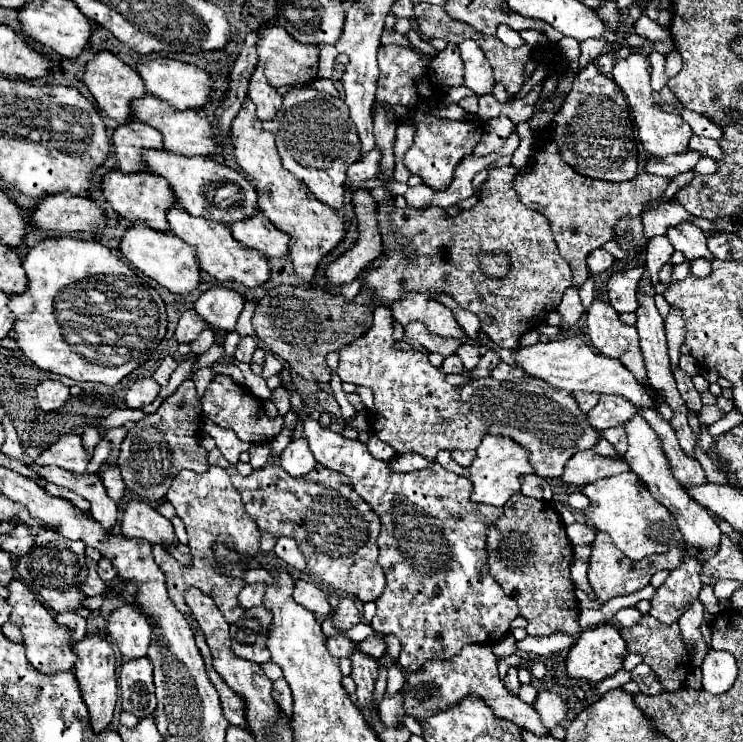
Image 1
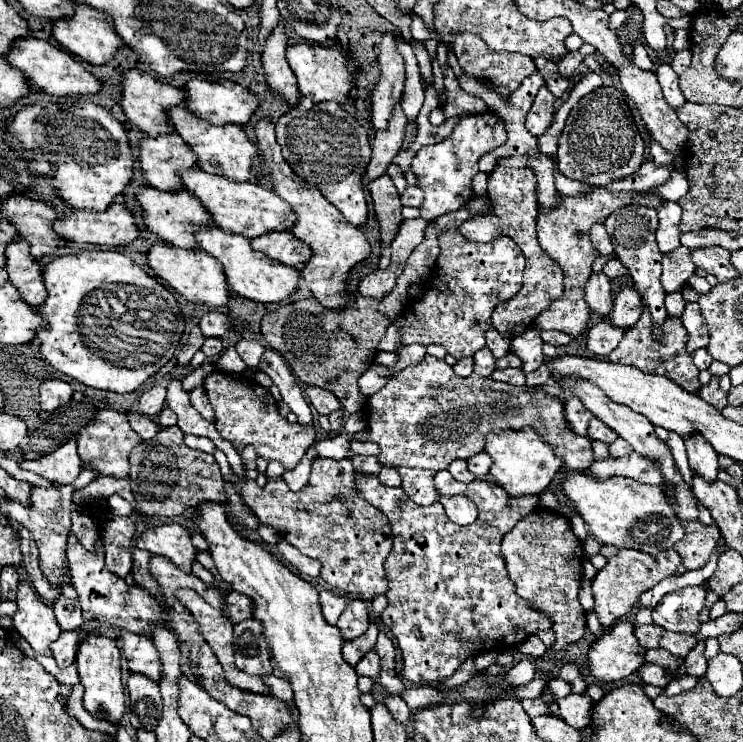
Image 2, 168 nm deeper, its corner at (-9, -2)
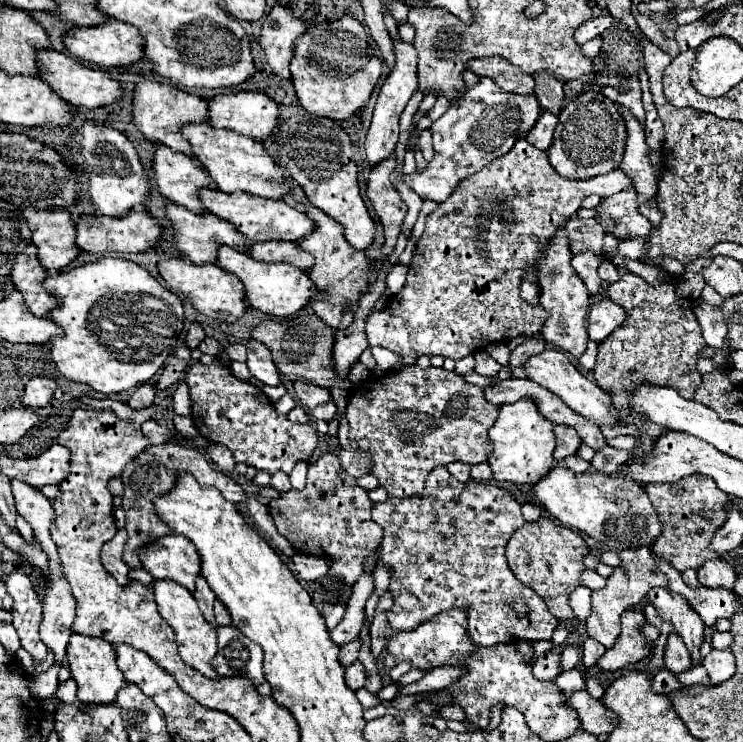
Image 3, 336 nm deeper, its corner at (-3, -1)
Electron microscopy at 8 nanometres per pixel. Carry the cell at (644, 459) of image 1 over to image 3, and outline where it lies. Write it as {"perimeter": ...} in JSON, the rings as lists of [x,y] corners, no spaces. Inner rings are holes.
{"perimeter":[[[554,347],[544,349],[542,355],[534,355],[530,357],[530,363],[522,365],[526,369],[528,379],[536,381],[538,385],[542,385],[544,389],[550,389],[554,395],[562,397],[562,401],[574,409],[576,413],[580,413],[582,417],[590,419],[596,425],[622,425],[622,419],[618,415],[618,409],[612,405],[610,395],[606,391],[602,391],[592,379],[588,379],[586,375],[582,375],[574,363],[570,363],[570,359],[560,353]]]}

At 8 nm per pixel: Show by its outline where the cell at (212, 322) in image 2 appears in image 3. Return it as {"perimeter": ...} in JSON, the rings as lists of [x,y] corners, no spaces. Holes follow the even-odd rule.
{"perimeter":[[[192,323],[190,329],[188,329],[188,333],[186,333],[186,343],[188,343],[190,349],[196,349],[198,343],[200,343],[204,337],[206,337],[206,333],[204,333],[202,325],[200,325],[200,323]]]}

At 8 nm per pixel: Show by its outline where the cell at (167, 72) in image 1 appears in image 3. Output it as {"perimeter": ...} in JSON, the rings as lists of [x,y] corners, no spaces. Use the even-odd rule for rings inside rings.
{"perimeter":[[[230,91],[208,99],[208,123],[214,129],[230,129],[240,135],[264,141],[278,123],[278,105],[260,91]]]}

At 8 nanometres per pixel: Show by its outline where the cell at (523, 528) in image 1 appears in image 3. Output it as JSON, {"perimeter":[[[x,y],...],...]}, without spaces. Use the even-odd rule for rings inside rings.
{"perimeter":[[[540,517],[534,523],[524,523],[520,529],[516,529],[506,545],[506,557],[508,567],[516,575],[520,583],[530,587],[536,595],[544,599],[550,613],[562,623],[568,623],[568,633],[574,633],[580,625],[578,617],[568,605],[568,597],[574,591],[574,587],[580,585],[580,571],[584,569],[584,555],[588,553],[588,545],[582,539],[582,535],[574,529],[564,527],[558,521],[552,521],[550,517]]]}

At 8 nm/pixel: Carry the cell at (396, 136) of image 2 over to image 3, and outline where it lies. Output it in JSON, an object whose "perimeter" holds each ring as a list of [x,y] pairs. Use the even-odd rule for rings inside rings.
{"perimeter":[[[394,39],[394,51],[396,51],[396,67],[388,75],[388,79],[384,81],[384,85],[378,93],[378,101],[376,101],[376,107],[374,107],[374,117],[372,117],[370,129],[366,133],[366,155],[368,155],[370,165],[378,165],[386,157],[390,157],[390,153],[394,151],[394,147],[398,143],[400,115],[402,115],[406,103],[410,101],[412,93],[418,87],[418,81],[416,81],[416,49],[410,43],[404,43],[402,39]]]}

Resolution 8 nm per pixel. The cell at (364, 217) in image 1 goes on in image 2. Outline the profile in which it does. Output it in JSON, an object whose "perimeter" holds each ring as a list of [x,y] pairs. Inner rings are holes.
{"perimeter":[[[388,174],[376,178],[370,182],[370,194],[376,208],[376,218],[380,222],[380,234],[382,234],[382,258],[380,258],[380,270],[388,268],[390,264],[390,244],[396,238],[396,230],[402,222],[402,204],[400,204],[400,192],[396,190],[394,182]]]}

